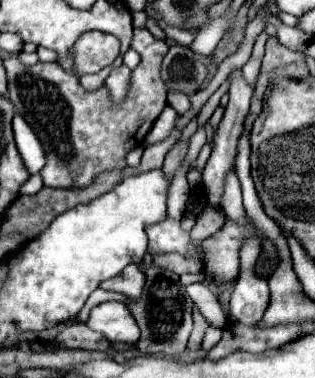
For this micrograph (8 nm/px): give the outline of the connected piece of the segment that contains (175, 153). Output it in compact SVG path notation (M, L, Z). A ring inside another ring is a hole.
M181 140L181 142L177 142L177 144L167 152L165 164L163 164L163 172L165 172L165 174L167 174L167 172L169 172L169 176L175 174L175 170L179 168L179 164L183 162L183 158L185 158L185 154L187 154L187 148L189 148L189 140Z

